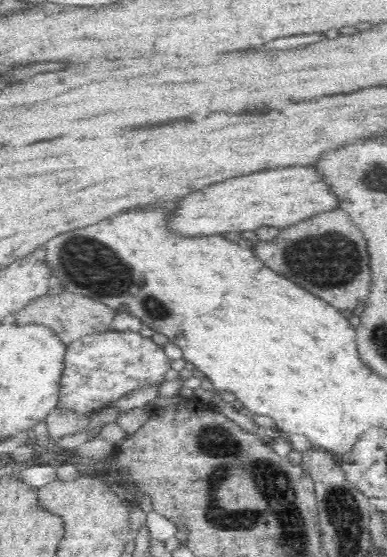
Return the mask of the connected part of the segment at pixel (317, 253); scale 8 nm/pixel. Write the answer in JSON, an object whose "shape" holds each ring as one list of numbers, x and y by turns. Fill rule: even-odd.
{"shape":[[341,209,315,213,311,219,280,229,271,241,259,240,252,249,269,269,293,279,303,289,309,289,309,293,317,293,317,297,329,301,337,309,363,305,369,295,367,245,353,221,349,221,349,214],[325,251,331,251,331,257,327,257]]}

